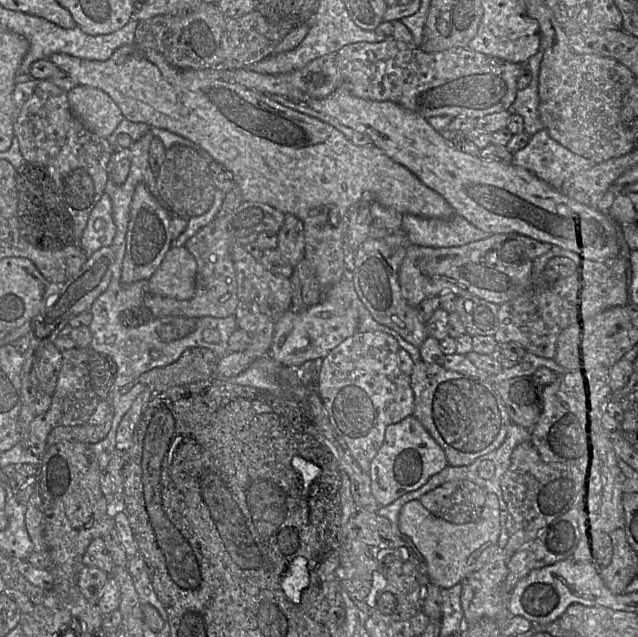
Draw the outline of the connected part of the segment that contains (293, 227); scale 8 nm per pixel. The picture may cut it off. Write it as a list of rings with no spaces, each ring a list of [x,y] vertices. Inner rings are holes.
[[[285,214],[285,220],[278,231],[278,248],[283,258],[294,267],[305,257],[304,223],[292,214]]]

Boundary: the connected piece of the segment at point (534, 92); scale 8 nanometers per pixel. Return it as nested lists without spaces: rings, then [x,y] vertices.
[[[532,77],[531,83],[524,89],[518,90],[516,99],[510,109],[524,119],[524,132],[534,135],[544,129],[539,115],[539,83],[538,77]]]

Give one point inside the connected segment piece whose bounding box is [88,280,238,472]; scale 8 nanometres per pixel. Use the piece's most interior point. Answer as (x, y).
(130, 347)

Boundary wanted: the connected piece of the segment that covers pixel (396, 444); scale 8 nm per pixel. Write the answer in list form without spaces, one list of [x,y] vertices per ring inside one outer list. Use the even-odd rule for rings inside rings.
[[[414,415],[385,429],[383,444],[371,462],[369,476],[372,495],[380,506],[391,504],[402,495],[417,490],[430,477],[448,465],[446,454]]]

